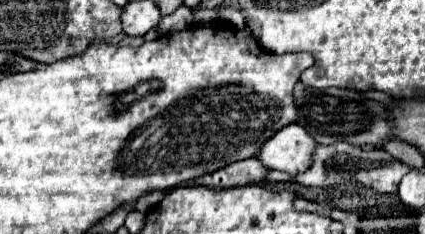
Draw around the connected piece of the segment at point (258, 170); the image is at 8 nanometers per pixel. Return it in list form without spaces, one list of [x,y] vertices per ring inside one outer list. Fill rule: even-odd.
[[[244,159],[236,161],[224,169],[218,169],[214,173],[208,173],[196,183],[212,187],[212,189],[226,189],[226,187],[242,187],[242,185],[260,185],[266,181],[268,169],[262,165],[260,159]]]

